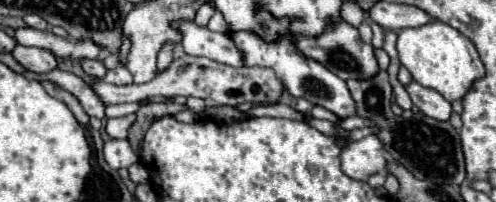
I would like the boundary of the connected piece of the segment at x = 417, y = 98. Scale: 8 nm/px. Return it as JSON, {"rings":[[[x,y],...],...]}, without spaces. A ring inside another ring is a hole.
{"rings":[[[412,81],[408,87],[406,87],[412,103],[428,117],[436,119],[436,121],[448,121],[450,115],[452,115],[452,107],[450,103],[438,93],[438,91],[432,91],[428,87],[422,87],[420,83]]]}

